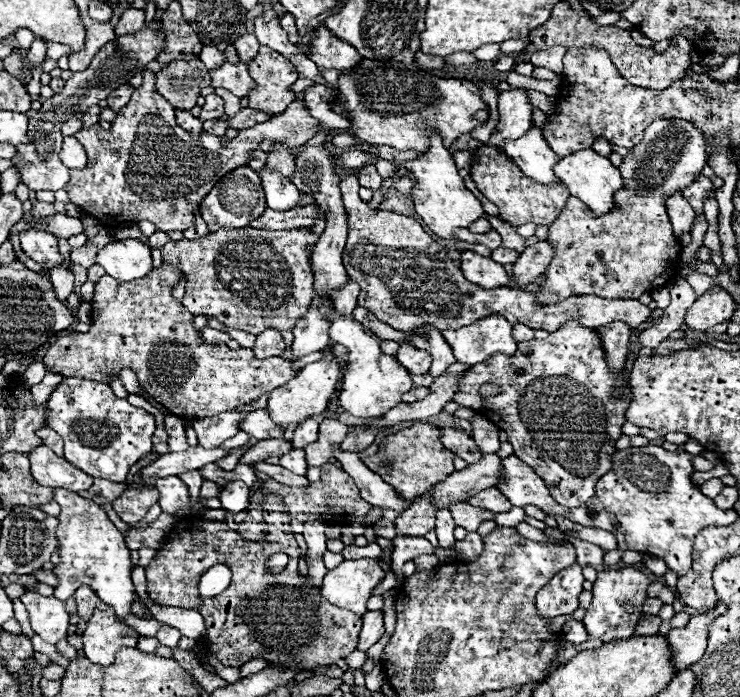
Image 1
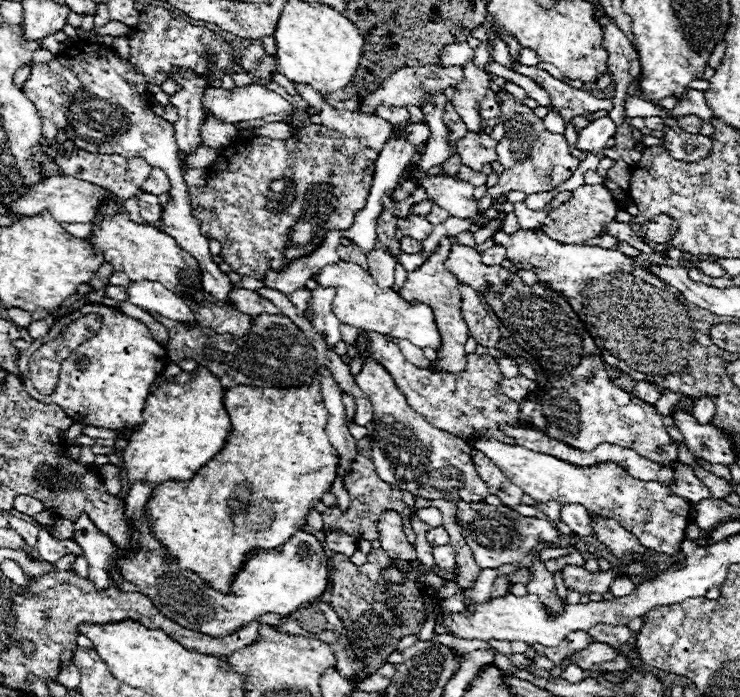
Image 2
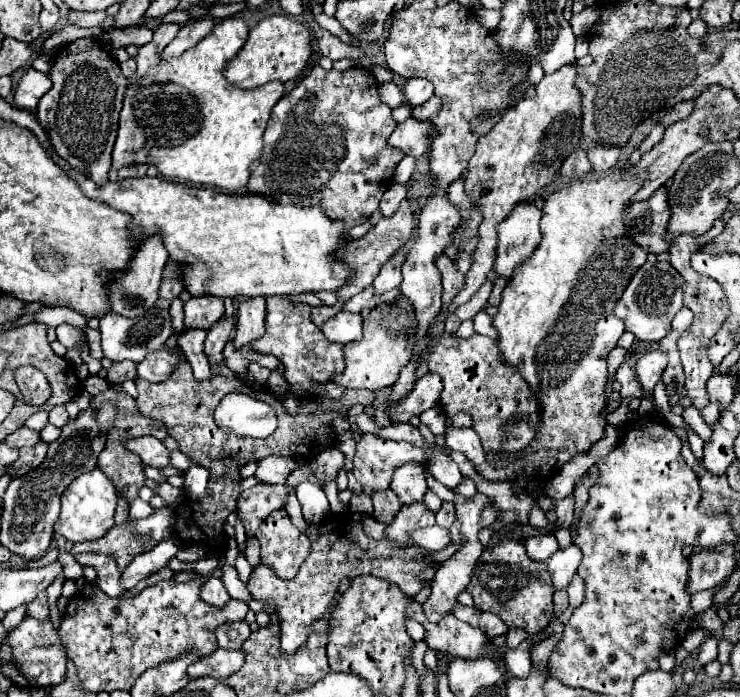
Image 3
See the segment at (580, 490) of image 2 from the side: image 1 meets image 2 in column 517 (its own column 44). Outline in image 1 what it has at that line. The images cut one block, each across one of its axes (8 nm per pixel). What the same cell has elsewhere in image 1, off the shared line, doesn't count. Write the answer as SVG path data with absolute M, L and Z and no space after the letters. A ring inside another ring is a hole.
M38 446L30 454L32 476L50 488L70 488L74 492L88 490L92 486L92 478L86 476L80 468L74 468L66 458L56 456L50 448Z

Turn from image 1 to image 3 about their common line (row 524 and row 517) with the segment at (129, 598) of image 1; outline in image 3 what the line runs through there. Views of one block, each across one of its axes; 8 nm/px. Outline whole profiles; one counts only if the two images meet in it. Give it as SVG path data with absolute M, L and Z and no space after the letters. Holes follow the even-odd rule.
M94 468L92 472L82 474L62 494L62 512L54 524L54 532L64 536L68 542L100 540L114 526L116 500L118 500L116 488L100 468Z

